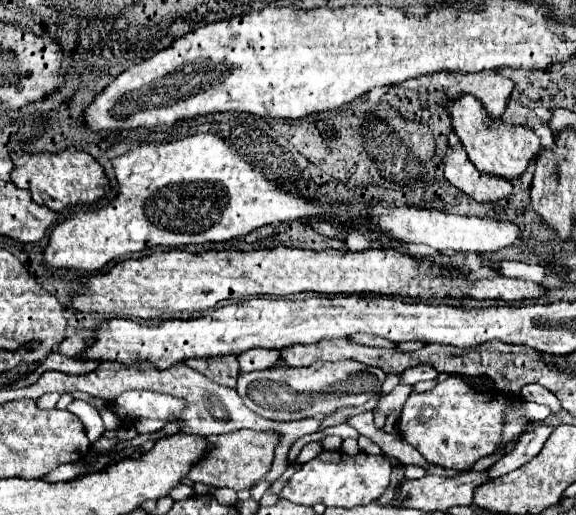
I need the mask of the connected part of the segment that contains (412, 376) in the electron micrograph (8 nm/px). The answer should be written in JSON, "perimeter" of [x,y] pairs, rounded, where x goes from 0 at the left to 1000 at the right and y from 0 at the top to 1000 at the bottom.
{"perimeter":[[[727,707],[727,711],[717,711],[710,718],[703,718],[696,726],[696,738],[693,746],[696,750],[710,750],[710,746],[720,746],[720,742],[731,742],[731,738],[755,738],[759,734],[759,718],[745,707]]]}

